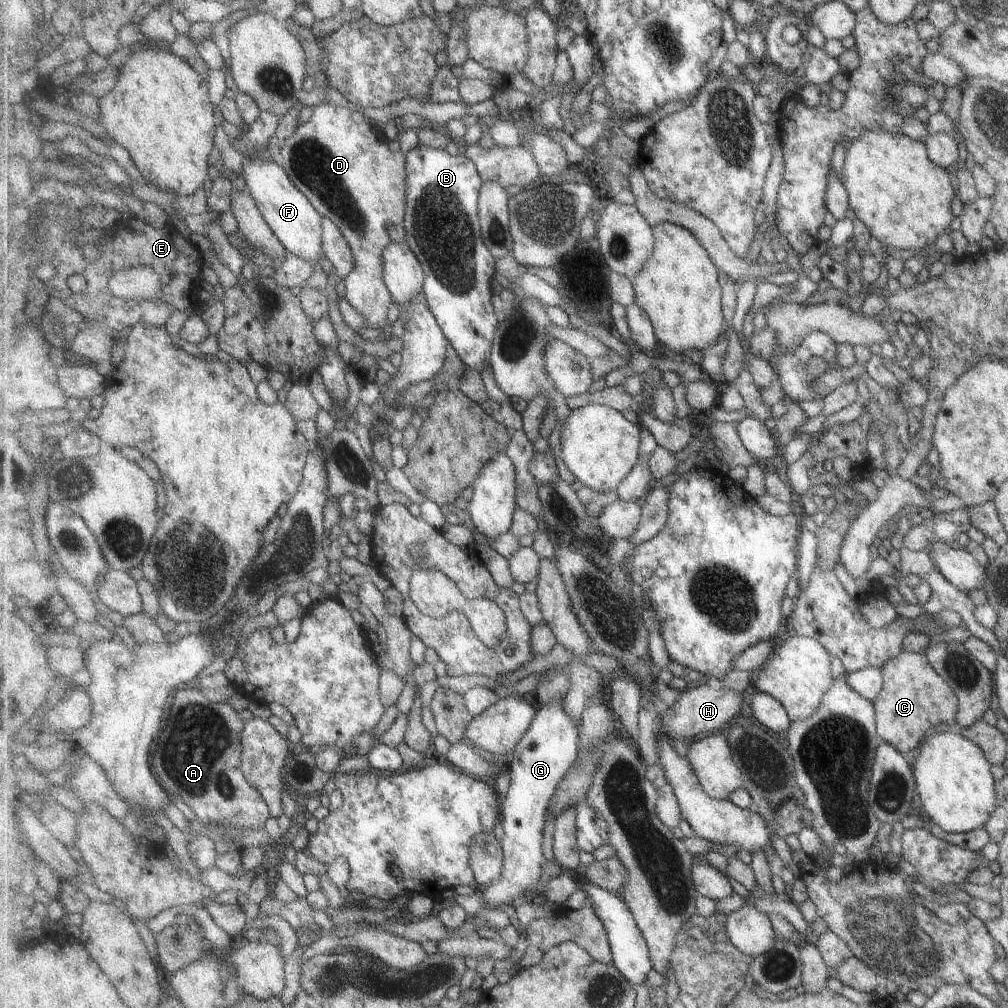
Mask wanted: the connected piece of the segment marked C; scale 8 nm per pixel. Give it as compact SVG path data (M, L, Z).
M903 651L897 658L888 660L882 667L884 687L874 700L876 730L881 740L892 744L905 757L918 746L927 730L944 722L955 725L958 697L930 665L923 653Z

